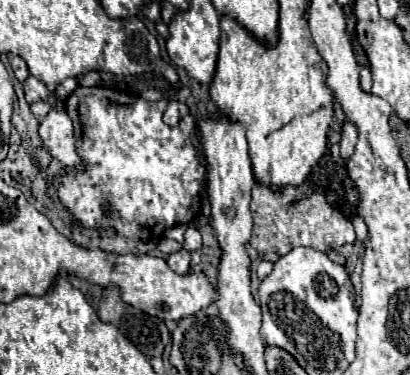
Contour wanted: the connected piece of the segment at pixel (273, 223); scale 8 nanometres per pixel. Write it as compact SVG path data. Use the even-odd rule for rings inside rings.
M308 182L298 188L286 186L280 194L274 194L268 186L254 184L250 208L254 218L250 246L256 248L262 260L276 262L278 258L286 256L290 250L298 246L308 246L318 252L328 252L328 250L338 250L344 244L354 244L356 240L352 222L346 220L340 214L340 210L328 204L324 192L316 194Z

